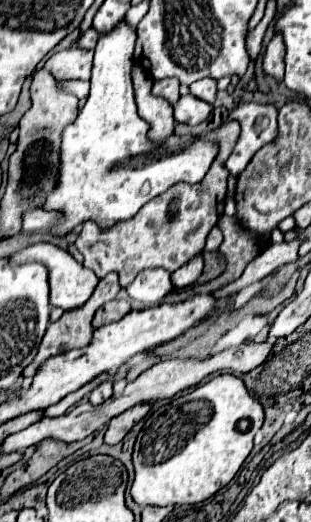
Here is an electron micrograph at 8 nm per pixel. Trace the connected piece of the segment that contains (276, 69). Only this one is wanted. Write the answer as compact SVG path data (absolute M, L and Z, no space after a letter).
M276 32L266 48L266 54L264 54L264 72L282 80L285 73L285 54L282 32Z

